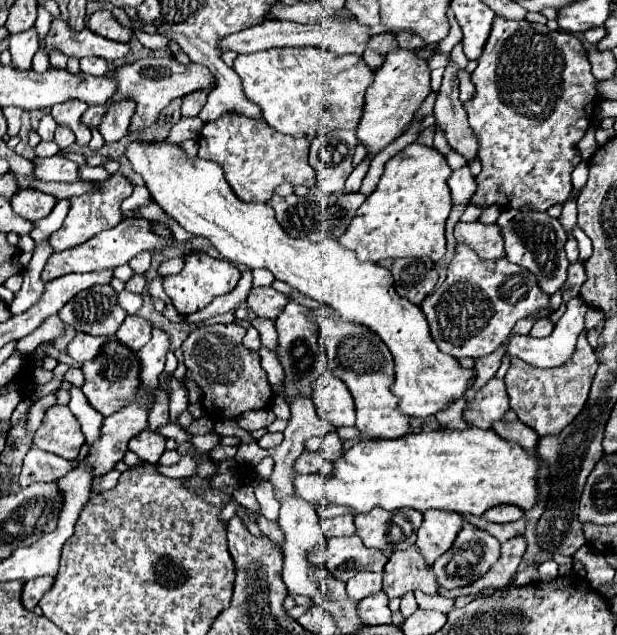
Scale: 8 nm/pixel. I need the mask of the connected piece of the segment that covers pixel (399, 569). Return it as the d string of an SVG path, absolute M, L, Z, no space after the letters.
M412 546L406 550L394 550L390 554L390 560L384 566L384 588L382 590L388 594L388 598L400 598L406 592L414 592L414 590L428 592L432 588L432 580L436 582L436 578L432 576L432 568L426 564L424 556L420 556L420 550Z

